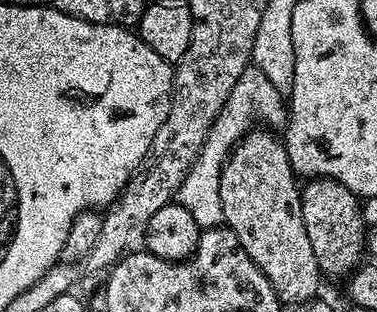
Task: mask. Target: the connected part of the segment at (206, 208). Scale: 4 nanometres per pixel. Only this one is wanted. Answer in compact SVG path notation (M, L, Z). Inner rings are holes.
M251 66L245 74L236 82L236 86L230 91L230 97L222 108L222 113L214 119L214 125L210 128L208 138L204 142L201 154L196 162L188 170L184 182L178 190L177 203L189 208L190 213L199 229L216 228L223 223L222 203L220 202L220 174L226 165L228 150L233 149L239 139L246 135L251 127L250 119L259 112L266 120L278 126L285 125L288 119L288 104L283 93L257 68Z

